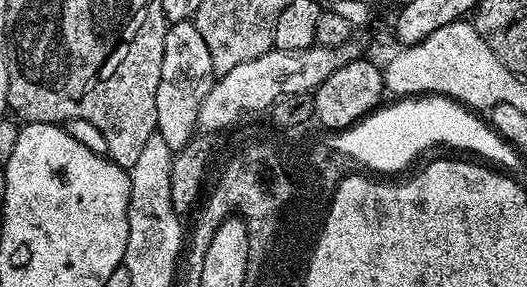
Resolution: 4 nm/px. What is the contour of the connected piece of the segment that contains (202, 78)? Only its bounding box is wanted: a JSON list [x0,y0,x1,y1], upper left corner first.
[155,20,214,153]

